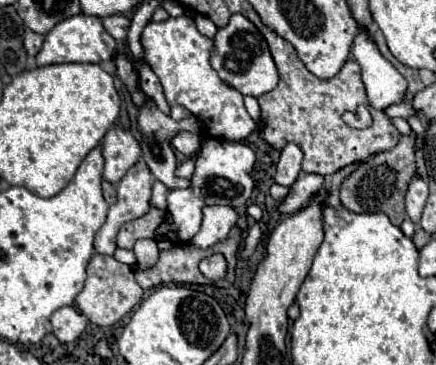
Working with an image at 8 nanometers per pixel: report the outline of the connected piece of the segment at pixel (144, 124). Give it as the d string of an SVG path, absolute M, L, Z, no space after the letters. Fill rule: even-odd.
M147 102L145 108L139 110L137 126L143 136L143 160L157 180L161 180L167 188L189 188L189 180L175 178L175 152L169 144L171 136L181 130L179 122L173 122L167 114L163 114L155 102Z

